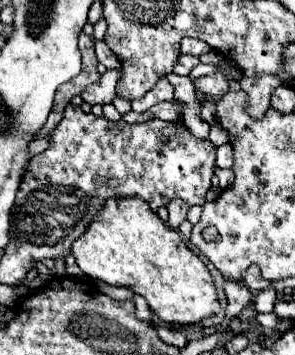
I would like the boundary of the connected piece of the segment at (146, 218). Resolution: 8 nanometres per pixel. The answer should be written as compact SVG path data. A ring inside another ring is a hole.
M120 196L106 200L106 206L102 208L100 216L94 222L90 222L90 228L78 240L74 240L72 256L76 258L76 264L82 268L84 274L98 278L110 286L126 286L134 294L144 296L150 310L164 322L194 324L220 312L216 288L204 262L184 244L182 236L176 230L166 226L158 218L158 214L150 210L150 206L142 198Z

